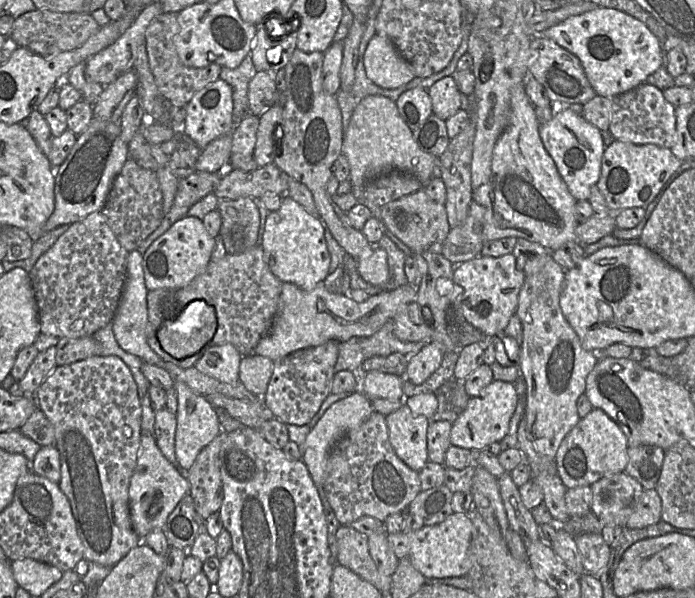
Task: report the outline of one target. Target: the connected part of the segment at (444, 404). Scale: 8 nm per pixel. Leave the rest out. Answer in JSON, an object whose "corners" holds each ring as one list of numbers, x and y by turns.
{"corners":[[452,378,441,385,435,395,438,401,434,419,442,419,453,424,464,411,470,396,465,390,463,381]]}

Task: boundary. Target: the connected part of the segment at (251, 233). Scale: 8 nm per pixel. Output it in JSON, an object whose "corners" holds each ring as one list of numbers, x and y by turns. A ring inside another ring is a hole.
{"corners":[[253,198,220,200,220,235,227,254,237,255,253,248,258,241,260,214]]}

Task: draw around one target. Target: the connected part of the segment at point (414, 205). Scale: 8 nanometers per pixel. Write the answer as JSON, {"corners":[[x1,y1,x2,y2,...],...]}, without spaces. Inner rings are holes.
{"corners":[[423,188,381,206,381,221,391,233,409,248,411,254,427,250,432,243,442,243,450,231,445,205,430,199]]}

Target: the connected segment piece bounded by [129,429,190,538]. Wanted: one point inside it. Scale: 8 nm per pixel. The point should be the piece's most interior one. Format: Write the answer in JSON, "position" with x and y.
{"position":[156,487]}

